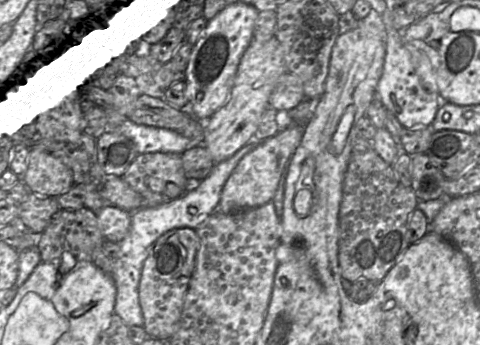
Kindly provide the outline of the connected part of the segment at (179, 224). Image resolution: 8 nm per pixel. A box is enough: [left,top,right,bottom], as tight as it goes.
[110,146,244,327]

